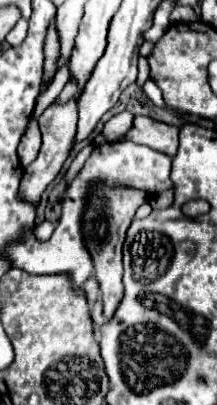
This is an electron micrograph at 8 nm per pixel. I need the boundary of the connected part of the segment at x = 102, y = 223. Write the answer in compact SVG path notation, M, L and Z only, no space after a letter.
M99 188L99 192L91 192L85 220L83 220L83 236L85 244L93 256L95 264L95 278L101 284L103 290L103 312L109 320L119 304L119 298L123 298L123 262L121 262L121 248L125 240L125 232L131 226L137 208L147 202L149 198L143 196L143 192L131 192L131 188Z

